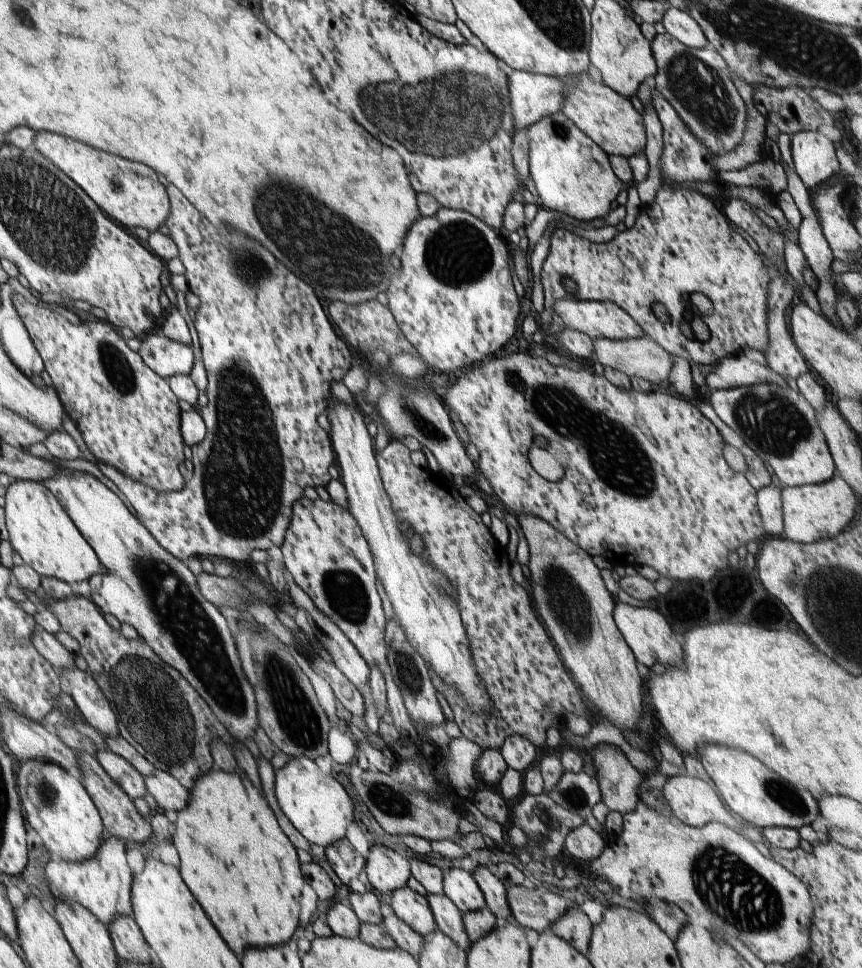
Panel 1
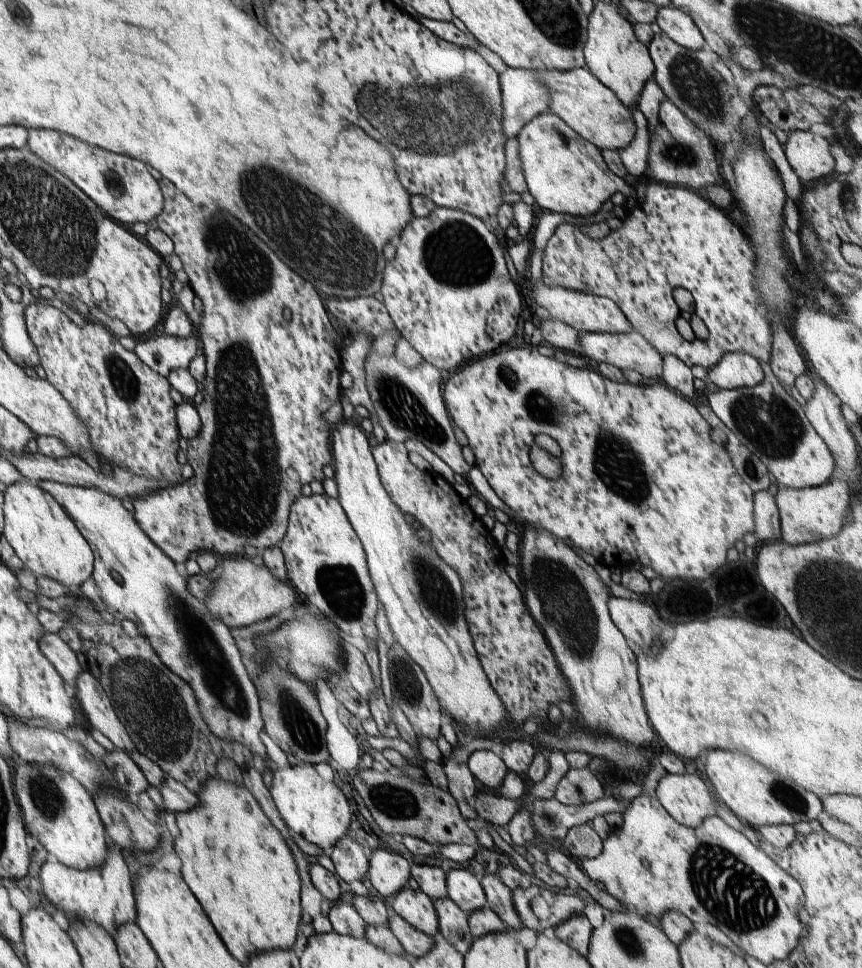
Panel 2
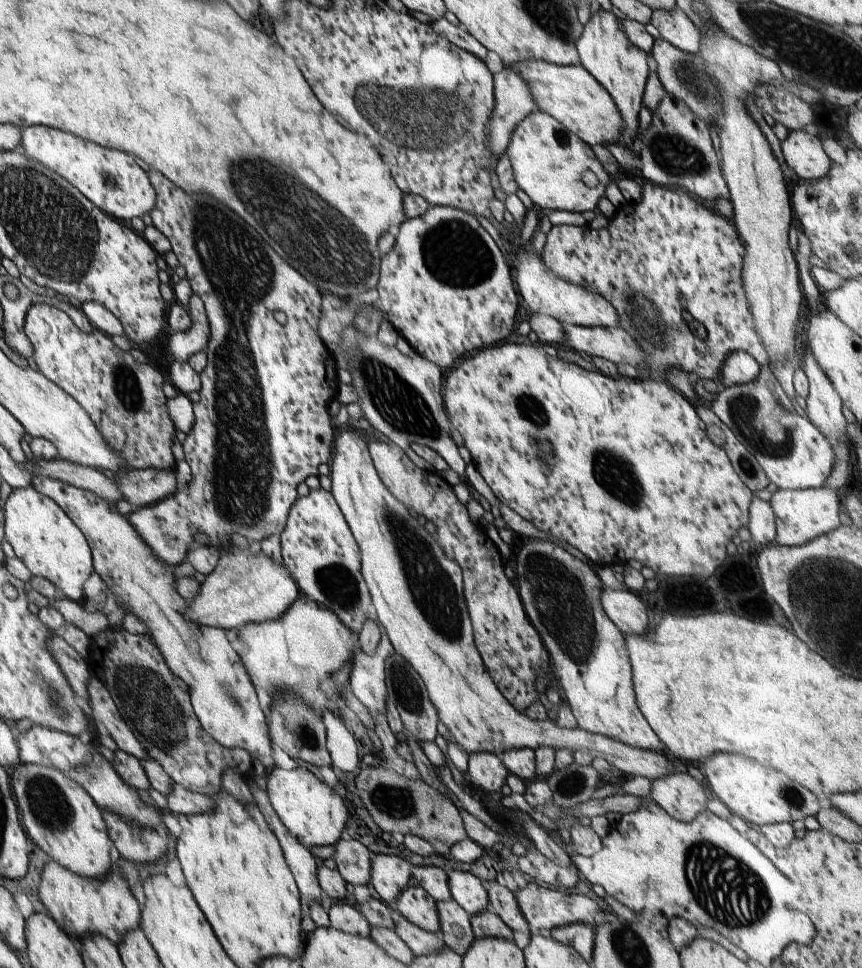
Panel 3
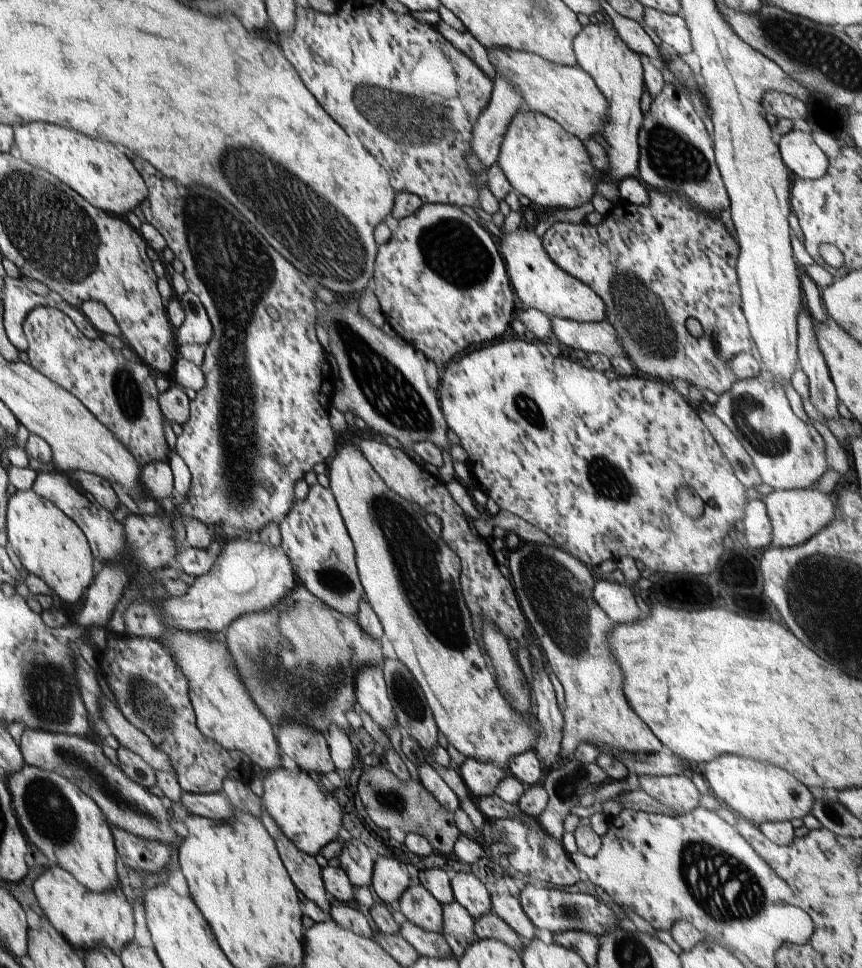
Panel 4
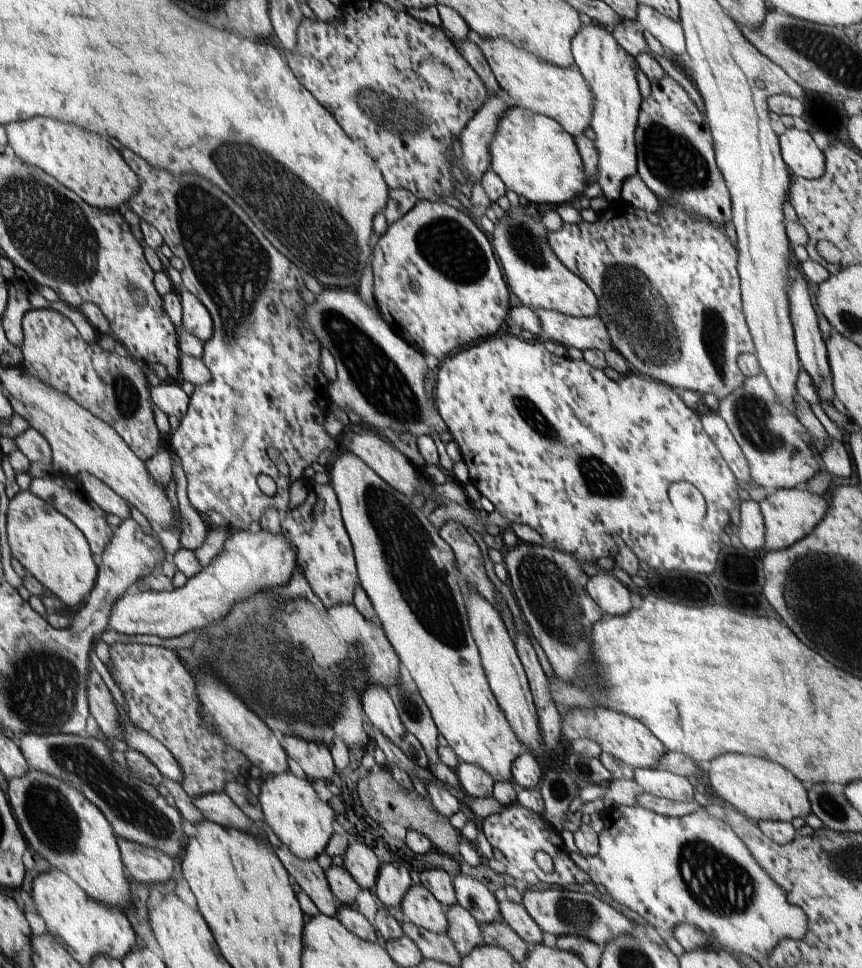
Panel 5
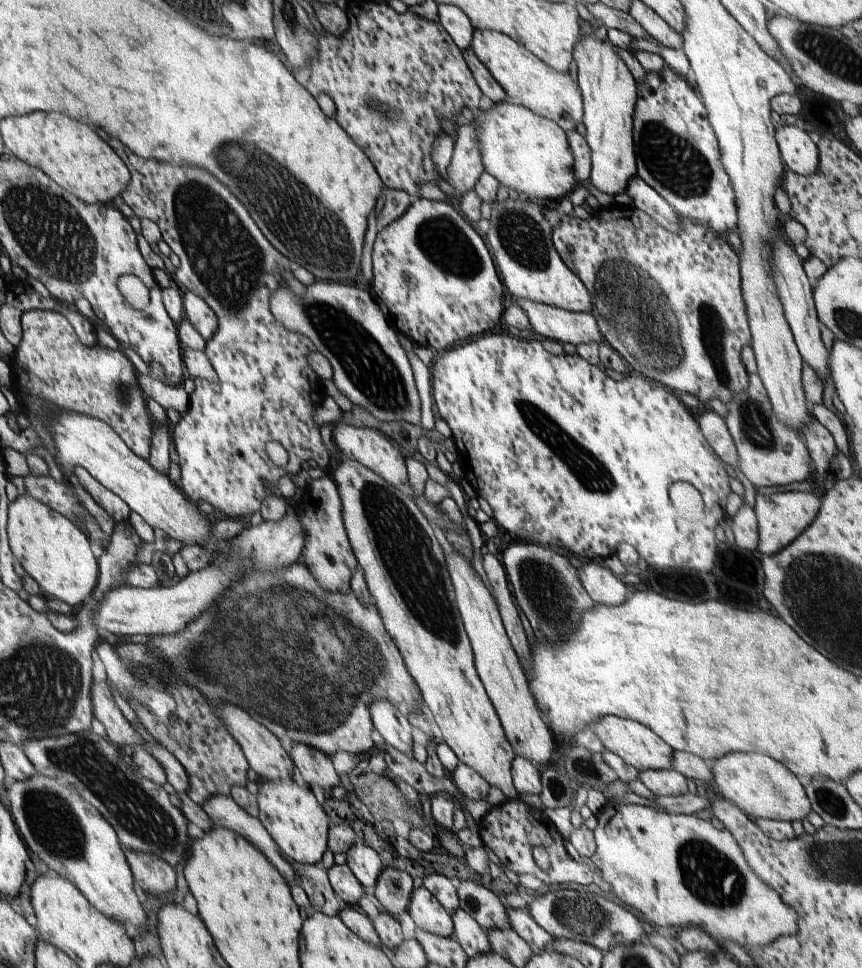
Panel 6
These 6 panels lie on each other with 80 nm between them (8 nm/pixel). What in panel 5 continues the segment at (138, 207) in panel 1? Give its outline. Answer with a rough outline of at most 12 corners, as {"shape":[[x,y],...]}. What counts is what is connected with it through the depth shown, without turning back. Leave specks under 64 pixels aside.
{"shape":[[48,117],[4,125],[9,151],[93,207],[140,179],[100,134]]}

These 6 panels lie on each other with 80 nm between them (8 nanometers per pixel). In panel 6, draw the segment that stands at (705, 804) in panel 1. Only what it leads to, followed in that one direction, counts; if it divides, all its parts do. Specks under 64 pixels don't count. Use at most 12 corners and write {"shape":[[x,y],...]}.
{"shape":[[674,769],[639,771],[656,797],[688,793],[688,780]]}

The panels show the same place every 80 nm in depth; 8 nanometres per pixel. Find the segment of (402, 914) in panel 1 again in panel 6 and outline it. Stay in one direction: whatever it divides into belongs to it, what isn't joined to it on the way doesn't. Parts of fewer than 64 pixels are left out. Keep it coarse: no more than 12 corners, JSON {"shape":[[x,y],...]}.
{"shape":[[426,887],[413,889],[407,912],[418,928],[452,936],[451,914]]}

